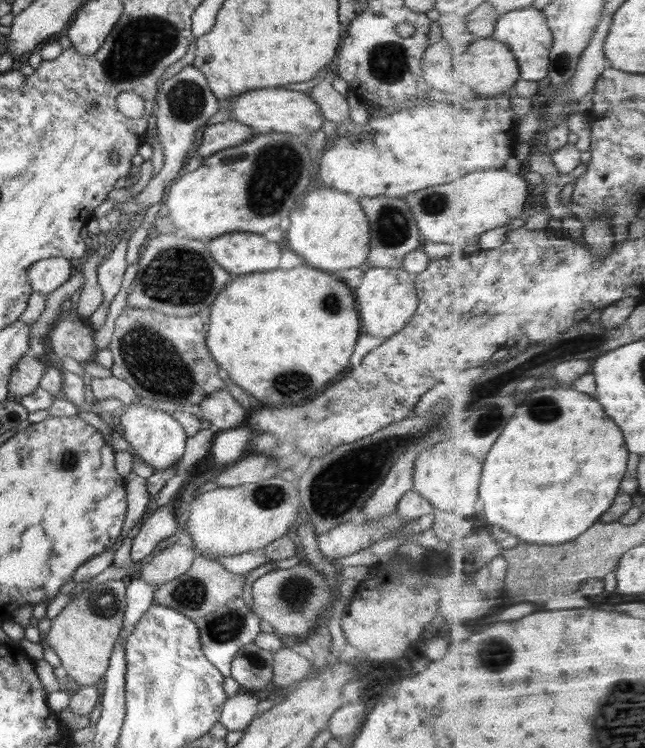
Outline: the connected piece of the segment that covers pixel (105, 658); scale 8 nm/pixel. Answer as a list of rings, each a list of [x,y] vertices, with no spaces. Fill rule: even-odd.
[[[109,580],[89,585],[51,620],[50,631],[44,644],[48,644],[60,657],[64,670],[81,687],[95,686],[106,674],[109,660],[117,643],[127,607],[127,581]]]

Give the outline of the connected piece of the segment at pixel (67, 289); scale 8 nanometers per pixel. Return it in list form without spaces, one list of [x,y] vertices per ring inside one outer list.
[[[76,272],[70,275],[70,278],[60,288],[47,294],[46,309],[30,327],[30,354],[38,358],[46,355],[42,340],[46,338],[53,324],[60,319],[58,317],[60,305],[64,300],[68,300],[76,290],[81,290],[84,284],[83,274]]]

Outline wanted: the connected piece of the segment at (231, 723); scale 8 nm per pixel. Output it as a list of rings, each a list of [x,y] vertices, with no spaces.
[[[243,692],[228,696],[222,706],[220,724],[230,732],[245,730],[250,721],[256,717],[258,702],[256,695],[252,696]]]

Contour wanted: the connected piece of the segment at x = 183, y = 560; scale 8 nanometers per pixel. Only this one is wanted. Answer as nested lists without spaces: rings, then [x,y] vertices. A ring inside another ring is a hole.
[[[180,538],[178,542],[171,539],[150,562],[143,563],[140,579],[153,587],[166,584],[186,573],[192,567],[195,555],[189,543]]]

